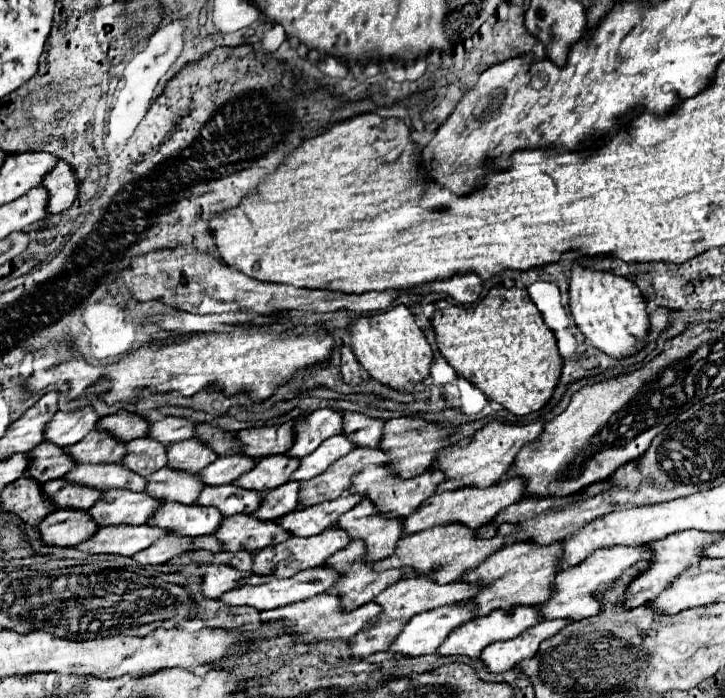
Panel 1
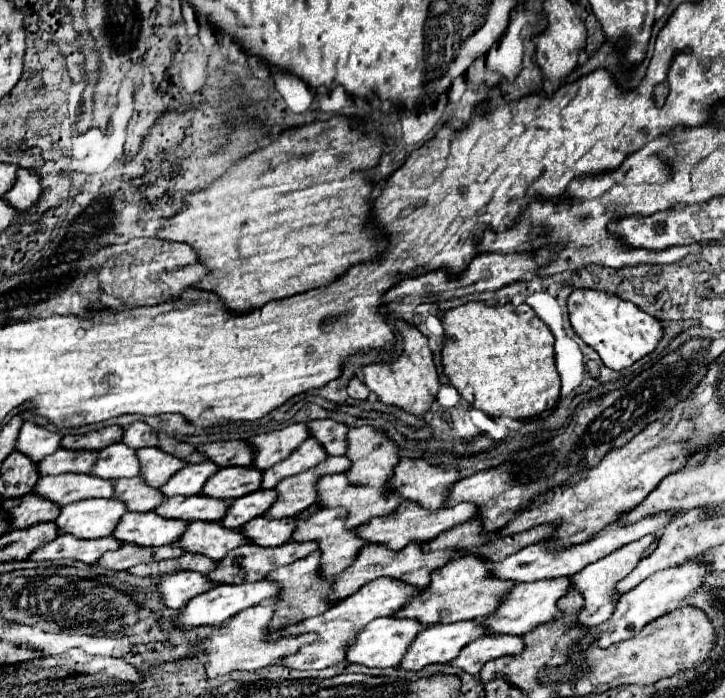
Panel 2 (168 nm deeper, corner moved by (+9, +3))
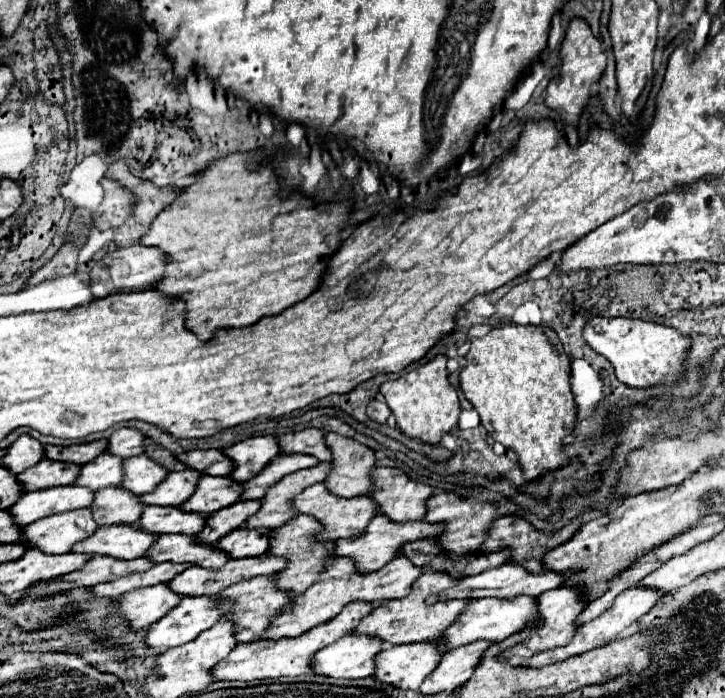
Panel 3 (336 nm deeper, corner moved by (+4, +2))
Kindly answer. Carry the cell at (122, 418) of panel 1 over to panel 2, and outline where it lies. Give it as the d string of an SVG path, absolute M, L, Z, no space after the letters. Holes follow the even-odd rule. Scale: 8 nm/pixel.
M106 426L100 430L90 430L86 434L66 434L62 438L62 446L70 450L102 450L114 442L120 442L124 436L124 428Z

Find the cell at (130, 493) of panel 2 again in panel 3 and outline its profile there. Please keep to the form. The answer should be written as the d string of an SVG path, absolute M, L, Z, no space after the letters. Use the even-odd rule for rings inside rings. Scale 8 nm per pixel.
M107 487L95 491L95 499L89 507L93 511L93 519L99 527L103 525L137 525L141 519L143 503L133 497L133 493L121 487Z

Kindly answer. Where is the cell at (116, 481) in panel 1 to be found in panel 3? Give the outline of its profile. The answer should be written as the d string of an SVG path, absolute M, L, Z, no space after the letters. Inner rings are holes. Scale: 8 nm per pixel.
M77 485L51 487L45 491L21 495L21 499L17 499L17 503L9 509L9 513L13 515L13 521L19 527L27 527L29 523L35 523L37 519L43 519L47 515L89 507L91 501L93 491L89 491L87 487Z

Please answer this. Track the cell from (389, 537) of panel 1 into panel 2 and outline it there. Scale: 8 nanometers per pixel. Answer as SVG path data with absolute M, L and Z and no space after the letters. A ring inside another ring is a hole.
M324 508L318 514L314 514L312 518L300 522L296 526L296 532L294 532L292 540L298 540L298 542L316 540L320 544L320 550L322 550L320 572L324 572L326 576L338 576L348 566L352 566L356 554L364 546L364 542L360 542L360 538L356 538L356 528L346 530L346 510L344 508Z

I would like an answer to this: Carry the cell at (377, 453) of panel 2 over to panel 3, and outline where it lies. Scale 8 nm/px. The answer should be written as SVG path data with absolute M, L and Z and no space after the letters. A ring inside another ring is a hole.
M325 433L325 443L331 449L331 471L325 479L325 487L333 495L359 497L371 489L371 469L375 467L375 453L337 433Z

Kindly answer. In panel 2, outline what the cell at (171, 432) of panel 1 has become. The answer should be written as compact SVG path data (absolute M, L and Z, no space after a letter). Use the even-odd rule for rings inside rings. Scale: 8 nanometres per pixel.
M132 422L122 436L122 442L132 446L134 450L144 448L144 446L156 446L158 442L158 432L152 430L146 422Z

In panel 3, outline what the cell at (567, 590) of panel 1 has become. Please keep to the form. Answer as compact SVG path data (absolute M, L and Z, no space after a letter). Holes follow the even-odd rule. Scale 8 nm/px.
M515 597L515 599L477 599L471 601L469 607L465 607L463 615L457 617L457 623L453 623L453 627L449 627L449 631L441 633L437 639L433 639L435 643L441 643L443 649L457 649L461 645L485 639L489 643L497 643L507 639L509 635L521 631L529 621L533 621L537 617L537 601L531 597Z

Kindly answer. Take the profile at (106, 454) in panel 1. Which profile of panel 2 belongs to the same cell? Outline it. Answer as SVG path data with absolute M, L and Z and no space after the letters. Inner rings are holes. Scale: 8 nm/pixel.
M58 448L54 454L44 458L38 464L38 472L42 476L48 474L64 474L64 472L84 472L88 474L96 464L96 450L64 450Z

